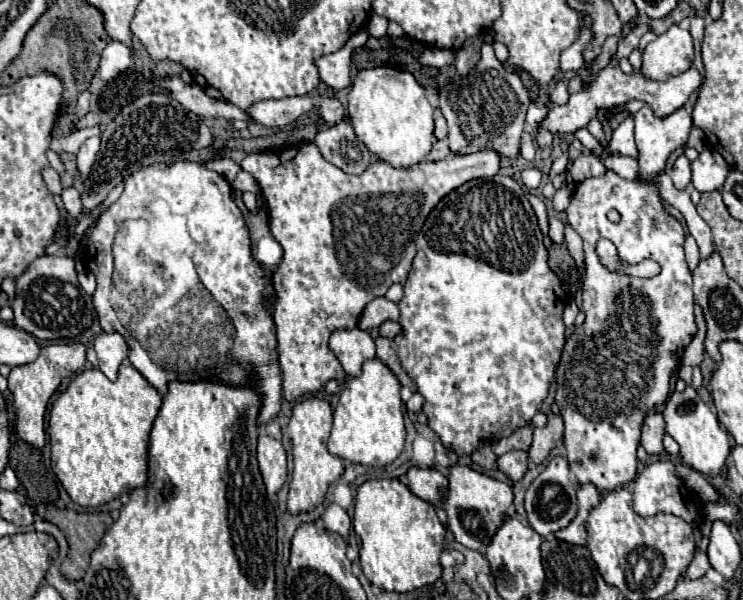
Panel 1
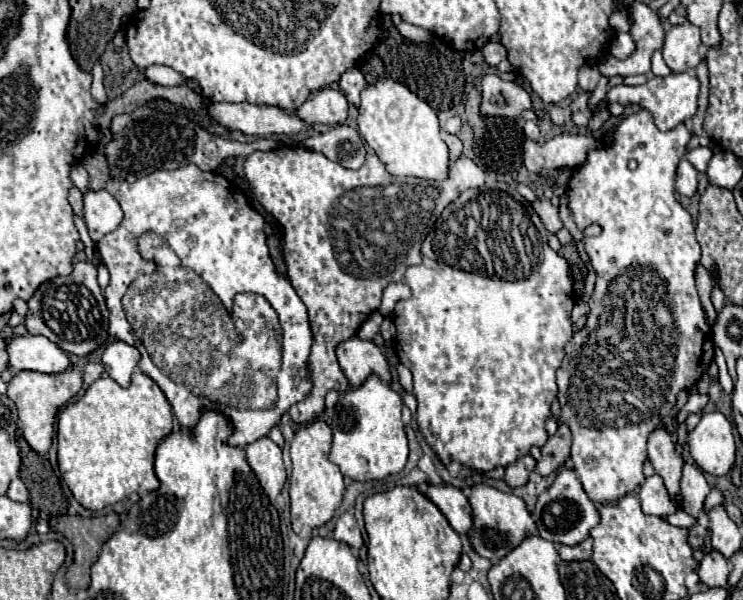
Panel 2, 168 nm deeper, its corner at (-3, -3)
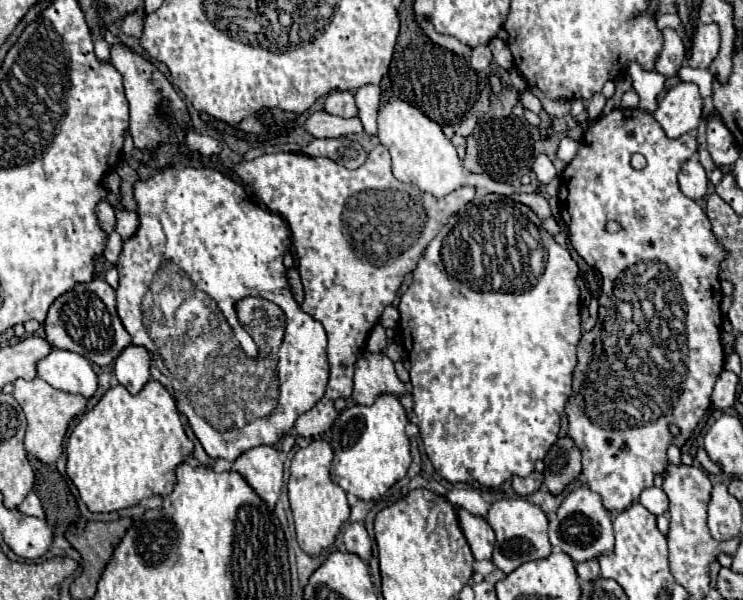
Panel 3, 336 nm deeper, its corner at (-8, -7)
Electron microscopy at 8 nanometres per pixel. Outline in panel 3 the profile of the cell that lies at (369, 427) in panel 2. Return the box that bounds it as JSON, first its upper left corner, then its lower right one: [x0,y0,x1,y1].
[332,394,412,500]

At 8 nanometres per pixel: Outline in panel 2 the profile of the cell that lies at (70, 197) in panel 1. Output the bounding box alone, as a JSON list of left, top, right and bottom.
[83,190,123,242]

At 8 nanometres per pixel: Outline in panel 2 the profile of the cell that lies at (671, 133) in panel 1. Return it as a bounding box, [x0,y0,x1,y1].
[557,108,713,504]

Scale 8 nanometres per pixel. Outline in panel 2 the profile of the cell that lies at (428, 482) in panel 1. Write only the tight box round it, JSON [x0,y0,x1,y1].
[425,486,473,536]

